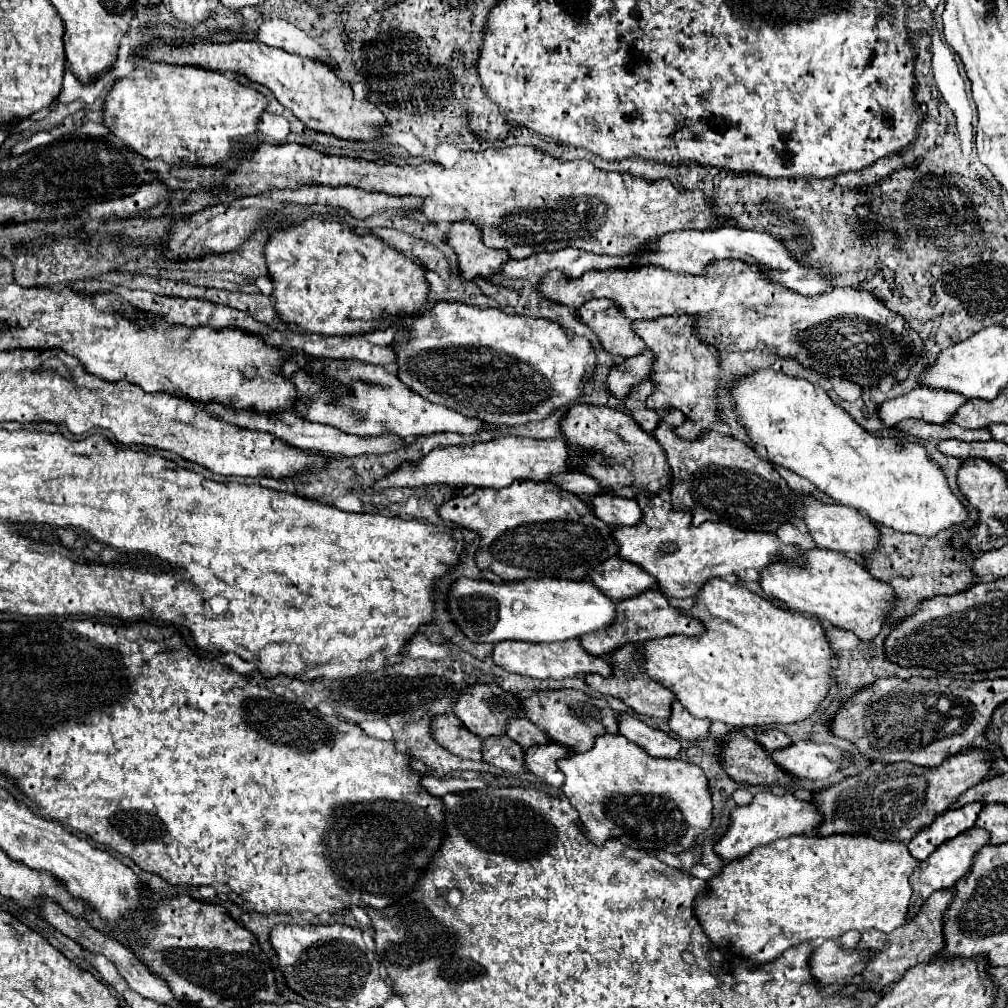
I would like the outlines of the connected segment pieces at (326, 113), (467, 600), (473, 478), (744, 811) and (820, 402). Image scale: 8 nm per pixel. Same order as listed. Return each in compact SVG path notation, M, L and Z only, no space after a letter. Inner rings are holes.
M155 41L155 47L143 51L143 55L151 61L199 65L203 69L213 69L213 71L239 71L247 79L269 87L275 99L313 131L321 131L339 139L361 141L361 143L381 145L385 141L383 129L389 123L385 115L379 111L379 107L367 99L357 101L353 97L351 87L345 85L325 63L319 63L315 59L291 55L283 49L275 49L255 41L235 41L229 45L201 43L191 47L179 47L179 49L173 49L169 45L163 45L161 41Z
M457 579L449 593L451 619L461 631L479 643L505 639L551 643L607 629L617 619L617 603L591 581L571 579L525 579L521 583L491 583Z
M499 437L489 443L475 443L475 445L461 445L461 447L439 447L421 459L417 465L399 467L393 475L377 481L373 487L389 489L389 487L423 487L433 483L447 483L451 487L493 487L501 489L513 483L515 479L529 479L529 481L551 481L559 473L575 471L569 465L569 449L563 437L555 439L525 439L525 437Z
M761 791L753 797L753 801L745 807L737 807L731 813L731 827L725 833L725 837L715 845L715 851L725 859L733 861L749 853L753 847L759 845L769 845L775 839L781 837L791 837L791 835L803 835L803 833L813 833L819 823L823 821L823 813L811 803L795 797L793 793L785 795L775 795L771 791Z
M761 369L747 375L745 379L735 381L733 397L741 415L741 423L745 425L751 441L767 449L767 459L809 479L835 503L855 507L879 525L923 537L937 537L937 533L941 533L945 527L955 527L969 519L969 511L953 495L947 483L945 469L927 457L925 447L915 437L877 437L865 431L851 419L851 415L847 415L847 411L833 403L825 389L815 387L805 379L787 377L781 371Z

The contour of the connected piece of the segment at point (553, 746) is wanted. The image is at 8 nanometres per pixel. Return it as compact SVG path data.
M549 743L545 747L531 747L525 755L527 769L553 787L563 787L565 783L565 775L561 775L561 769L557 767L557 761L565 757L569 757L569 747L561 743Z

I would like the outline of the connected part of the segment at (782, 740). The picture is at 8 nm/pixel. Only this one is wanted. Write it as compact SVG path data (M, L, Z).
M767 731L767 733L761 733L761 735L755 735L755 739L771 753L771 751L781 751L781 749L787 749L793 741L783 733L783 731Z

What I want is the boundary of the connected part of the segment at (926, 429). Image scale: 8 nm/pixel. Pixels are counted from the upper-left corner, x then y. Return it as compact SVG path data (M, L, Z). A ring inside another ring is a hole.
M905 419L905 423L901 421L897 425L897 429L903 429L911 435L915 435L917 439L925 441L925 439L937 439L937 441L943 441L943 439L959 439L959 441L991 441L991 433L989 429L975 429L975 431L969 431L969 429L963 429L955 423L949 423L949 425L937 425L937 423L929 423L929 421L923 421L923 419Z

